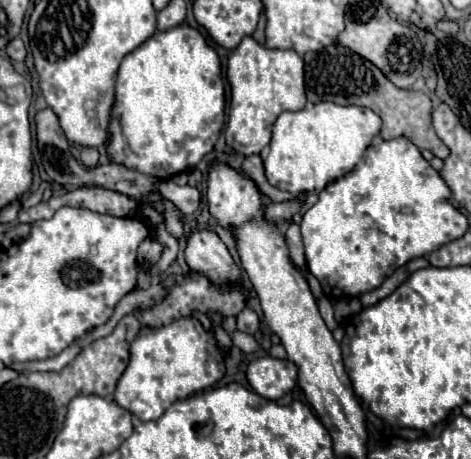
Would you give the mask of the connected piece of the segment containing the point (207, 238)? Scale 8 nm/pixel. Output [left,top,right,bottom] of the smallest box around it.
[185,230,241,282]

